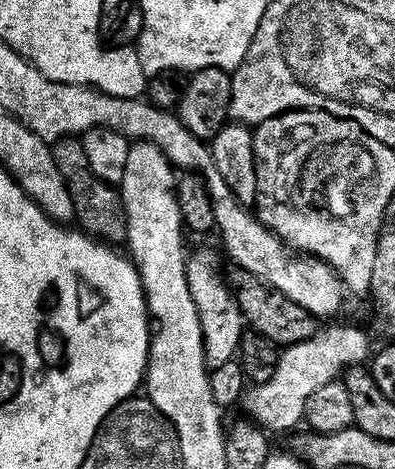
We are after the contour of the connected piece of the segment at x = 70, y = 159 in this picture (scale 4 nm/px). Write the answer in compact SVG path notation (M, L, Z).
M66 139L52 146L55 167L59 167L59 175L63 175L65 185L71 195L73 216L76 224L93 240L102 242L110 247L121 247L127 242L127 215L121 194L116 188L105 185L98 180L87 163L85 146L80 140Z

